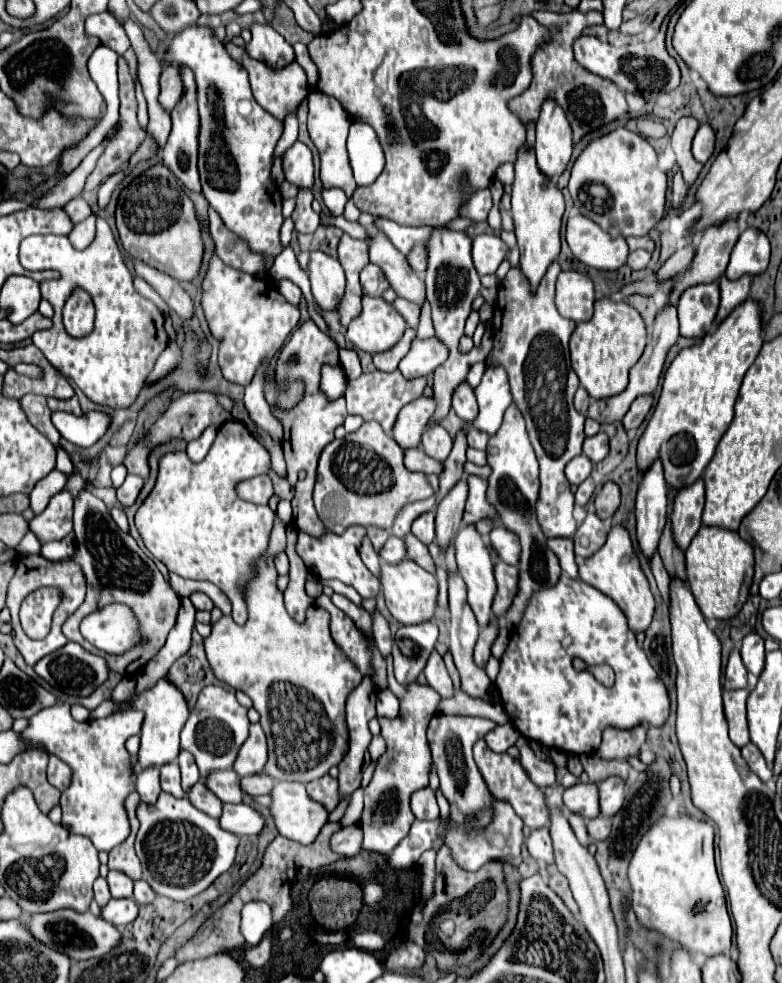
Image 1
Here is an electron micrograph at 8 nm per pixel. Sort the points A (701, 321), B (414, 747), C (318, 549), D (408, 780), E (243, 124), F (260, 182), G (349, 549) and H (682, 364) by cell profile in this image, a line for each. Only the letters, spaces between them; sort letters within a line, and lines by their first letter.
A
B D
C G
E F
H

